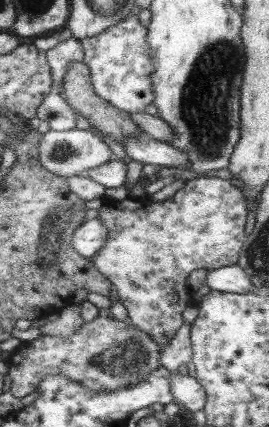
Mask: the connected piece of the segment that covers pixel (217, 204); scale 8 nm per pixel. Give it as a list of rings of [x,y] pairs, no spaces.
[[[197,177],[163,202],[154,203],[147,198],[137,200],[123,196],[111,202],[106,201],[98,212],[100,222],[108,228],[108,243],[91,260],[99,268],[99,272],[113,282],[120,301],[129,313],[130,322],[162,346],[170,344],[176,332],[185,324],[184,312],[193,299],[188,285],[191,273],[200,269],[216,270],[236,265],[247,240],[246,198],[240,188],[222,178]]]

